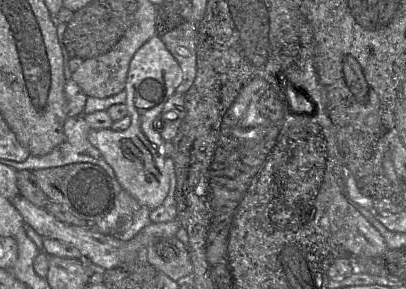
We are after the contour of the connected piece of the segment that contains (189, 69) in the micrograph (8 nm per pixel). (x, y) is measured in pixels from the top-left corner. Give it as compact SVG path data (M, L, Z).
M185 21L161 35L164 45L181 69L181 81L176 88L180 94L185 94L190 89L196 77L197 27L198 23Z

